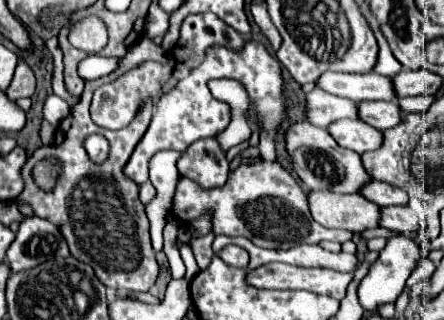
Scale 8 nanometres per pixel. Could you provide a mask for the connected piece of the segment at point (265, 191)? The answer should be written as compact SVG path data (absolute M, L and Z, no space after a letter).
M258 160L238 166L230 172L224 186L212 190L204 190L202 186L196 186L190 178L182 176L172 200L172 214L176 220L184 222L182 226L186 228L190 228L192 222L202 218L204 214L210 214L214 236L244 236L260 248L288 250L300 244L320 244L322 240L342 244L352 238L352 232L324 228L314 222L302 188L278 162L270 160Z

